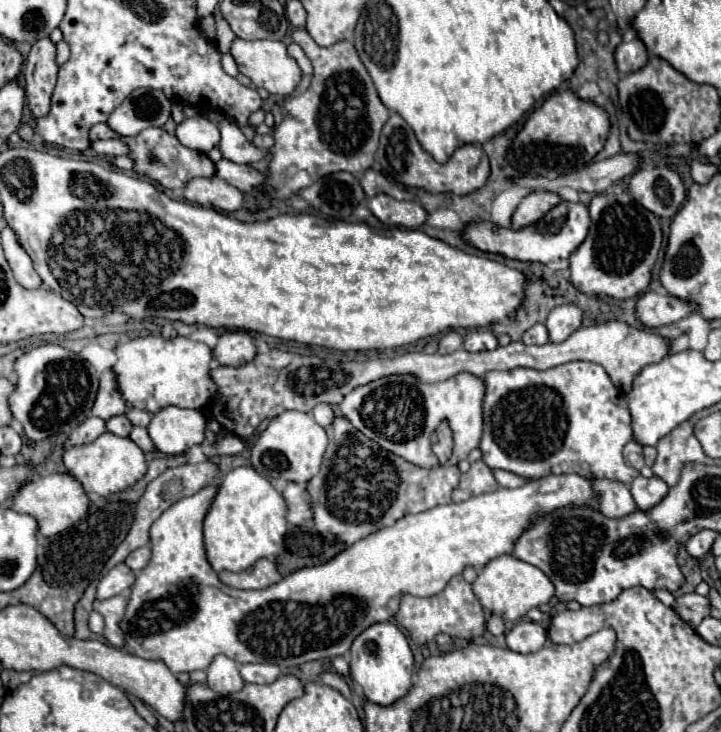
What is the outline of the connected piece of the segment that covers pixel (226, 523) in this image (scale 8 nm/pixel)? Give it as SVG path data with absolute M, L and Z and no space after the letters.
M242 466L218 484L218 494L204 520L204 544L208 562L216 572L242 572L260 558L280 556L286 536L286 500L254 468Z

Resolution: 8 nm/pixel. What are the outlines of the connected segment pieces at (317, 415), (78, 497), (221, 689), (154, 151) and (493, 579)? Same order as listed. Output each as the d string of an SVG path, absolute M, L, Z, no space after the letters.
M318 404L314 410L312 410L312 414L314 414L314 420L320 424L320 426L330 426L332 424L332 420L334 420L334 412L332 412L332 408L330 408L330 404Z
M50 474L50 476L38 478L38 480L32 480L30 484L22 486L18 494L14 494L12 502L14 502L12 508L16 512L30 514L38 520L40 534L44 534L44 536L56 536L60 532L64 532L66 528L74 526L88 514L88 508L90 508L90 498L88 498L86 490L70 474Z
M222 654L212 660L212 664L206 668L206 674L208 674L208 686L218 694L238 692L244 686L238 664Z
M146 128L142 130L138 136L132 138L122 138L128 146L130 146L130 156L136 162L136 172L148 180L158 182L164 188L174 188L180 190L184 188L192 178L196 176L204 176L204 178L212 178L216 174L214 162L196 150L190 150L186 146L182 146L178 142L178 138L174 134L168 134L162 128Z
M510 554L490 560L490 564L486 564L478 572L478 578L472 584L472 590L478 596L484 610L488 610L490 614L502 616L504 620L510 620L510 622L516 622L522 616L526 616L530 608L548 604L550 598L554 596L554 584L540 568L528 562L522 562Z

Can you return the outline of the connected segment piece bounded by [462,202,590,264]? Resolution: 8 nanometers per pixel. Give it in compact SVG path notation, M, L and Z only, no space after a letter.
M560 202L554 206L540 222L522 228L522 230L512 230L512 228L500 228L496 230L492 222L474 222L464 228L462 236L466 242L472 246L486 250L486 252L496 252L506 258L514 260L526 260L526 262L556 262L562 258L568 258L588 236L590 228L590 216L588 216L588 206L582 202Z

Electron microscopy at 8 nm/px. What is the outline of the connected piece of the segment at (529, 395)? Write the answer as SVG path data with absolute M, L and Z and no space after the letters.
M568 362L550 370L514 368L506 372L488 372L484 398L484 434L480 442L482 460L490 468L514 472L522 478L542 478L548 474L574 472L586 478L618 480L626 486L640 474L622 458L622 448L634 438L630 410L622 402L620 390L600 364Z

